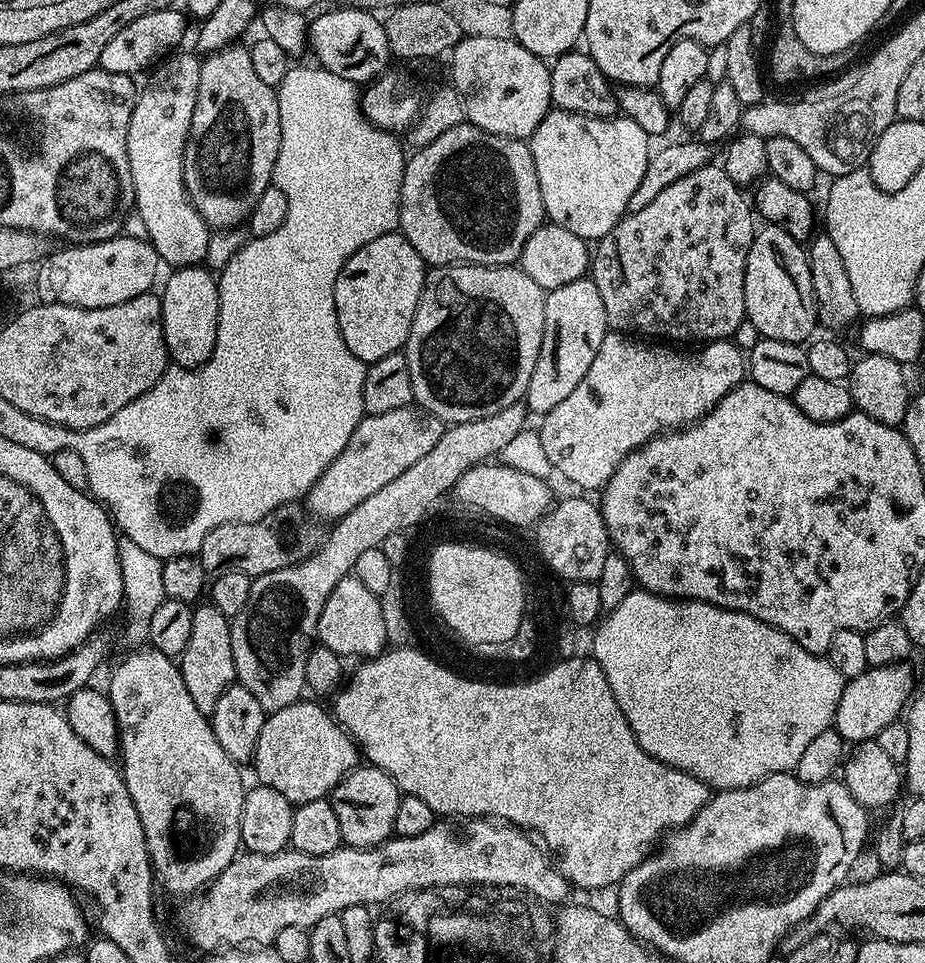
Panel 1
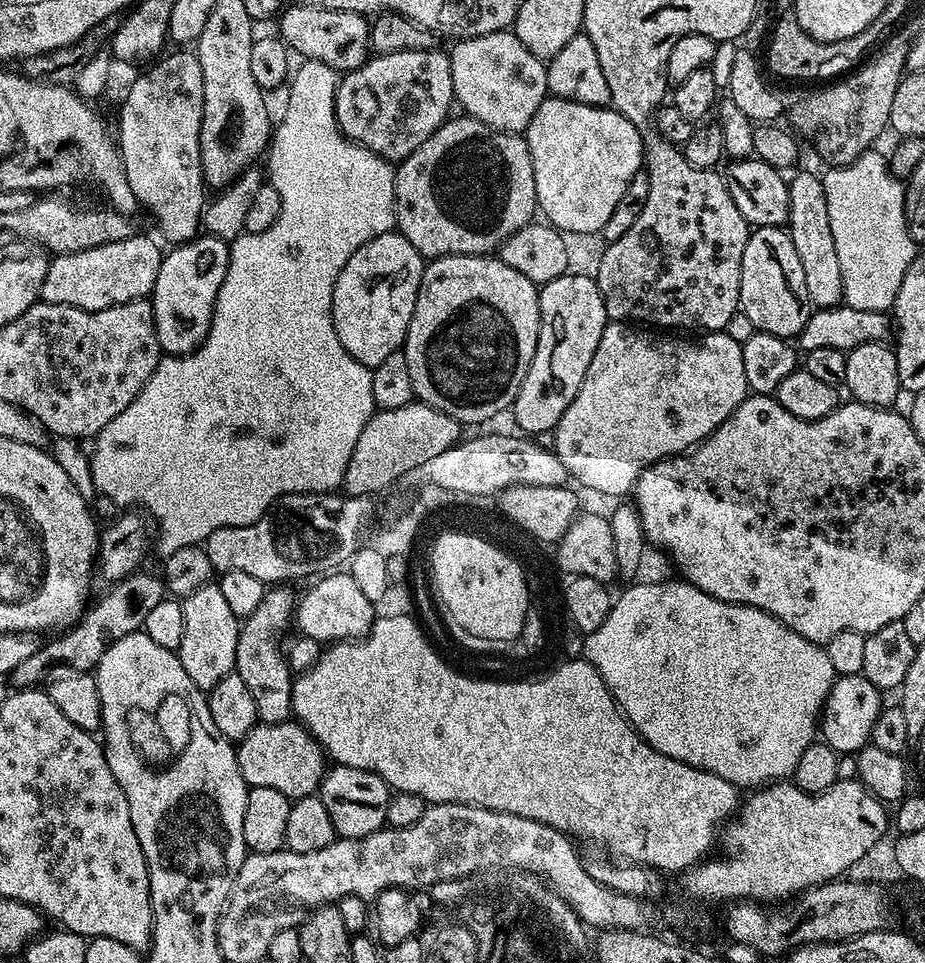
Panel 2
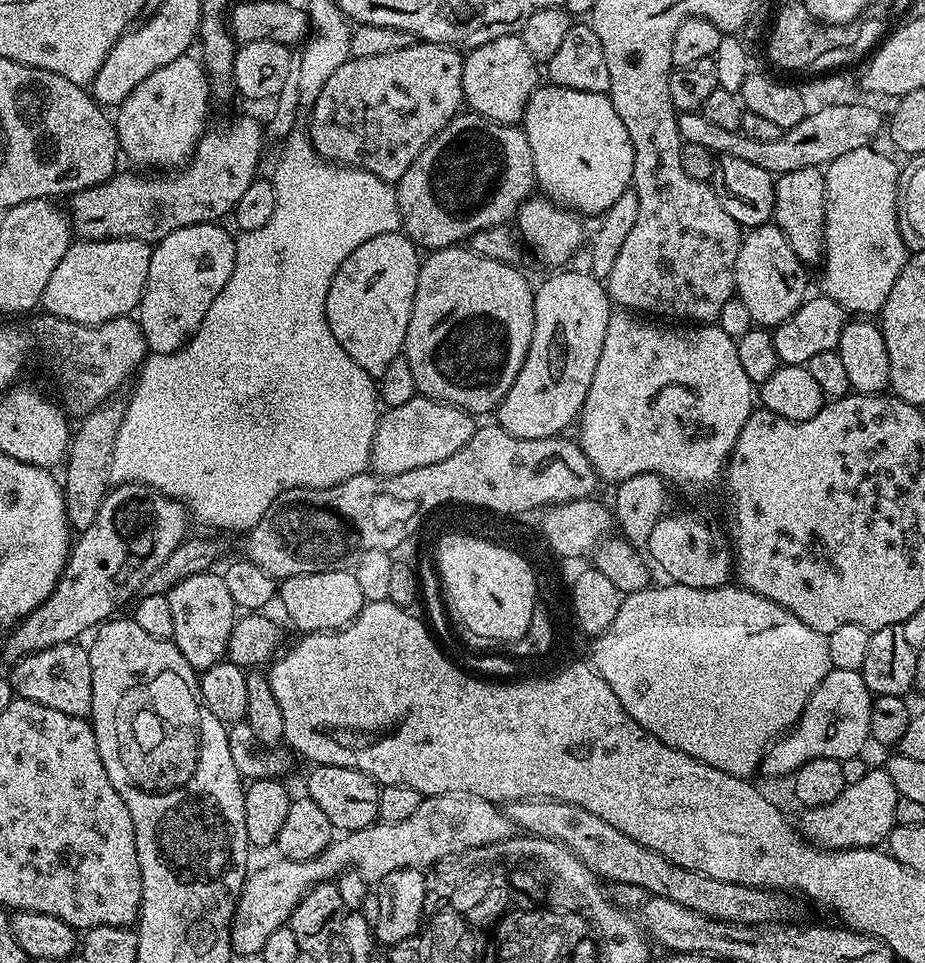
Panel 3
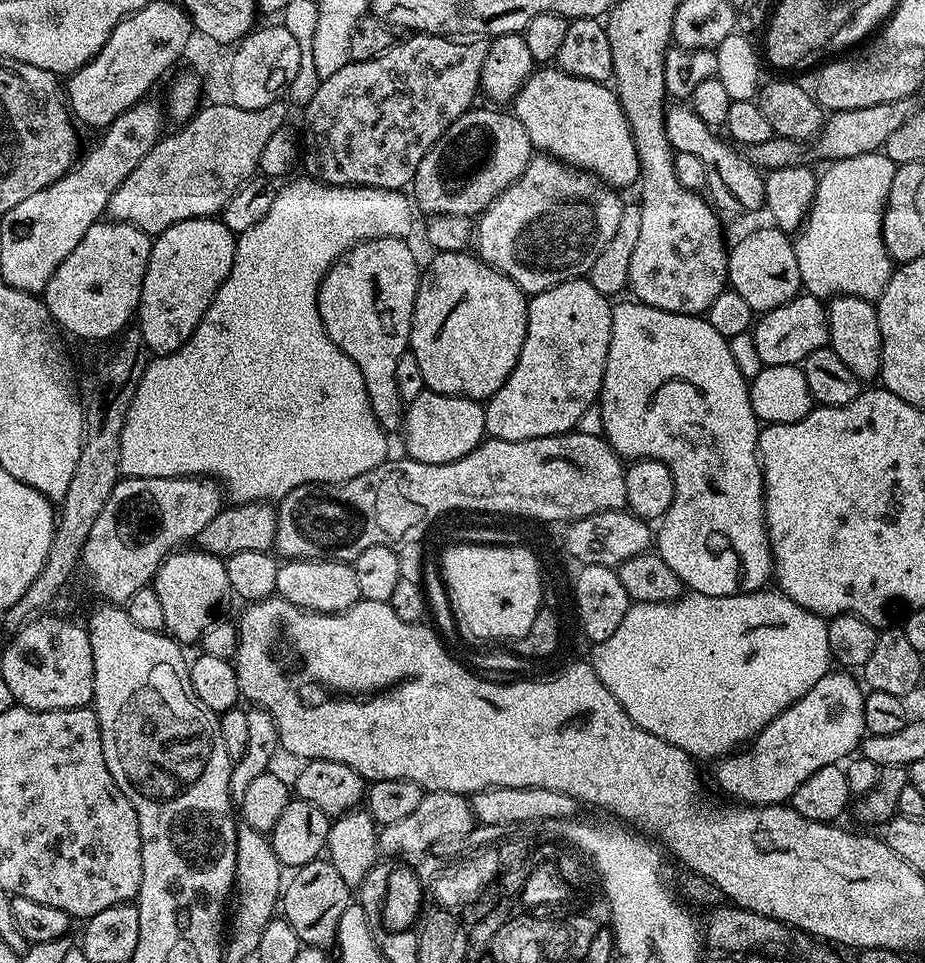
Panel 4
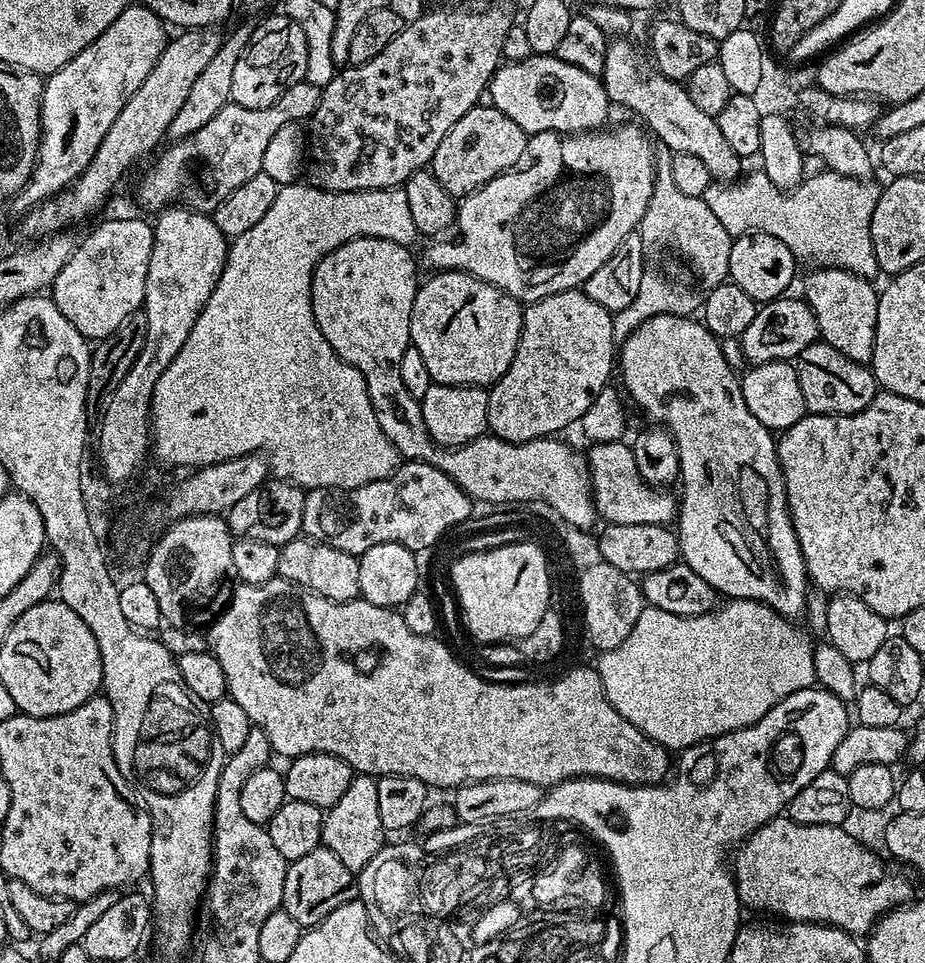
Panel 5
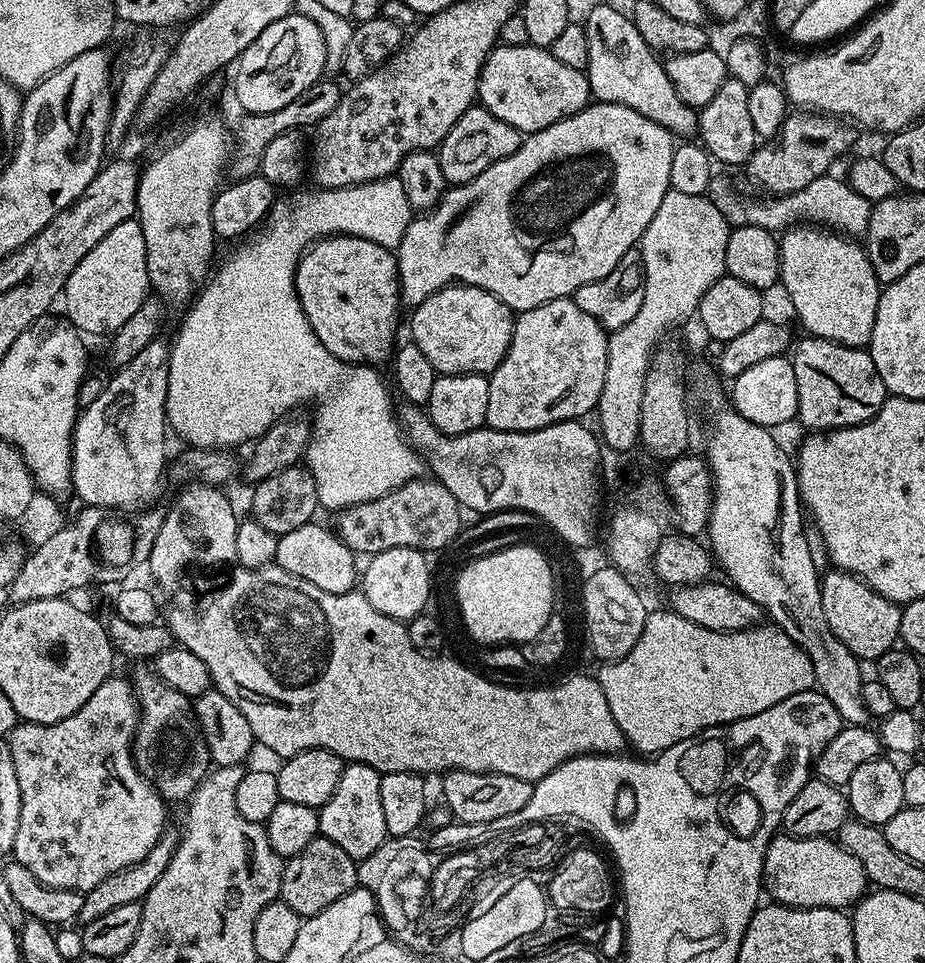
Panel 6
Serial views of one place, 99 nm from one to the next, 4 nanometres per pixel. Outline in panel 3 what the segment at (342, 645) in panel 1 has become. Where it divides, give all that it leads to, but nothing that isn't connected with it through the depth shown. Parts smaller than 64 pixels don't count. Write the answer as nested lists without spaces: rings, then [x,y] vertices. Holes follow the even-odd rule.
[[[330,570],[318,574],[298,574],[294,578],[286,578],[278,584],[278,604],[284,607],[286,615],[292,619],[296,628],[301,628],[301,633],[310,632],[335,632],[337,628],[345,628],[354,617],[364,609],[366,601],[362,589],[358,587],[358,578],[352,570]]]

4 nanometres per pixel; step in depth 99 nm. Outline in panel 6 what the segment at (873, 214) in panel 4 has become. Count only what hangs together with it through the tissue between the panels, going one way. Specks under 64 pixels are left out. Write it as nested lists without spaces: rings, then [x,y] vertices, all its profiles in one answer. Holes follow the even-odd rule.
[[[836,174],[814,178],[814,182],[810,182],[810,186],[789,196],[748,198],[752,200],[739,200],[728,189],[726,181],[716,178],[711,183],[710,199],[732,226],[749,224],[765,228],[767,232],[773,234],[783,233],[793,222],[807,222],[812,226],[827,226],[849,238],[860,238],[868,230],[872,213],[870,201],[862,198],[862,194],[855,192],[847,179],[839,180]]]

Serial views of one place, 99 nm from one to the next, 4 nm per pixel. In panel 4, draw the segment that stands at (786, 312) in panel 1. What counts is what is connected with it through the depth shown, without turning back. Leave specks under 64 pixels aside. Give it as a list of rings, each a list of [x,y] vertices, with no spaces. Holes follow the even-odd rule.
[[[775,226],[768,228],[756,228],[748,232],[735,245],[731,245],[728,253],[728,284],[731,291],[742,294],[742,298],[753,313],[763,314],[790,302],[796,296],[801,295],[802,285],[800,282],[800,267],[796,257],[796,246],[793,237]]]

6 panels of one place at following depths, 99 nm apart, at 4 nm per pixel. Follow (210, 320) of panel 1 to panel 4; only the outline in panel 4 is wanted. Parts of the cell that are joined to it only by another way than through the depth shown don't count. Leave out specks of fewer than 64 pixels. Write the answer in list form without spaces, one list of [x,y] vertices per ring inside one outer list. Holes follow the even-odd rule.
[[[220,218],[178,222],[153,239],[138,309],[138,327],[149,353],[175,354],[192,337],[235,261],[236,236]]]

